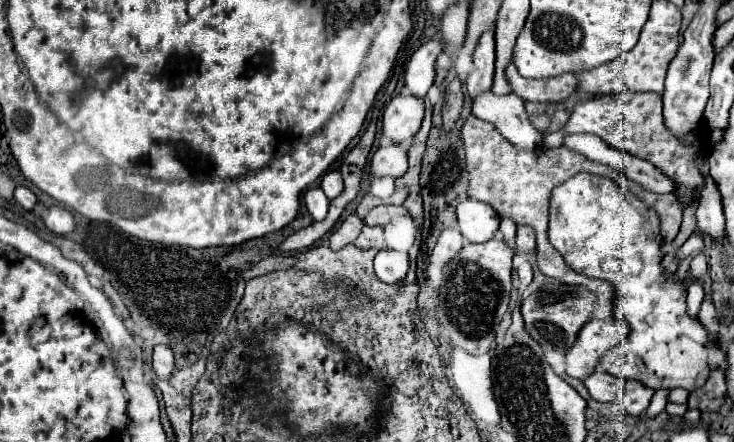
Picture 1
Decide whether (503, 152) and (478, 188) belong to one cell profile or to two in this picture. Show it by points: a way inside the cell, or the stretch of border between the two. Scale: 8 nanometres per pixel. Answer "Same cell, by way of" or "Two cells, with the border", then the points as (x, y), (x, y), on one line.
Same cell, by way of (506, 169)

